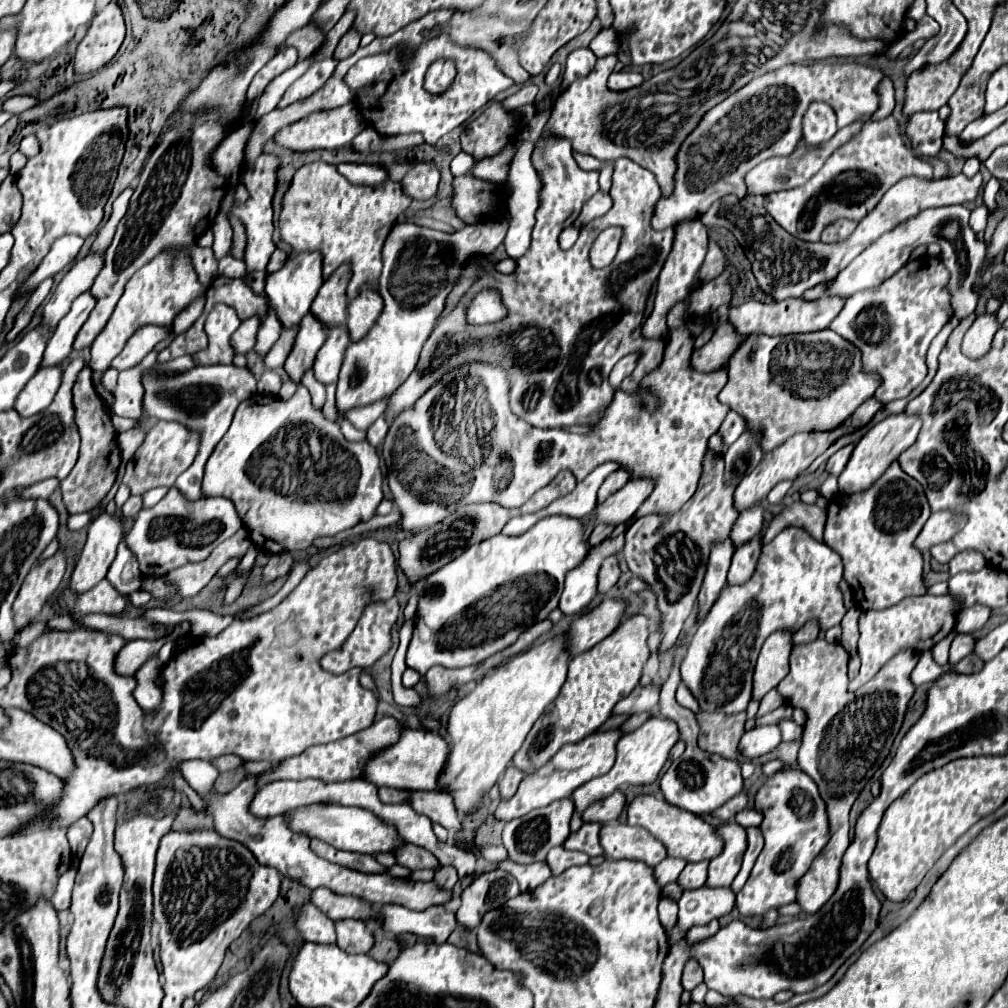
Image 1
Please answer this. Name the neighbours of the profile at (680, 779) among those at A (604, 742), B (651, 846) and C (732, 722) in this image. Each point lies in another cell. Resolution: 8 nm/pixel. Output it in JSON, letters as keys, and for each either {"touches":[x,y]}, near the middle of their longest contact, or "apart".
{"A":"apart","B":"apart","C":{"touches":[705,750]}}

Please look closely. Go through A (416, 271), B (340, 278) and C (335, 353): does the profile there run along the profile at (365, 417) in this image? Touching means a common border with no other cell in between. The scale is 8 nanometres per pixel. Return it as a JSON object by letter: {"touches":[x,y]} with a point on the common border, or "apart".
{"A":{"touches":[364,406]},"B":"apart","C":"apart"}

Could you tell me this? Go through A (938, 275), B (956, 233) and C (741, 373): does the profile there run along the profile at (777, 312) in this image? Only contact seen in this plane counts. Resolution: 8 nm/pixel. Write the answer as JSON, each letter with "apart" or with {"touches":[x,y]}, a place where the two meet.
{"A":{"touches":[837,313]},"B":{"touches":[835,296]},"C":{"touches":[788,334]}}

